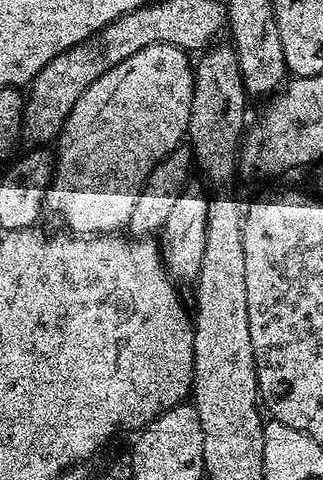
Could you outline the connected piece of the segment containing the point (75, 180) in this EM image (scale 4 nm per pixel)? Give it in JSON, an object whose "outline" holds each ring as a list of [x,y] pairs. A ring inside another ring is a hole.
{"outline":[[[154,43],[108,67],[93,85],[81,93],[57,136],[59,152],[53,155],[55,177],[47,190],[46,210],[56,211],[72,235],[90,237],[119,233],[133,217],[139,190],[149,173],[165,156],[171,155],[184,142],[193,101],[194,79],[188,52],[172,43]]]}

